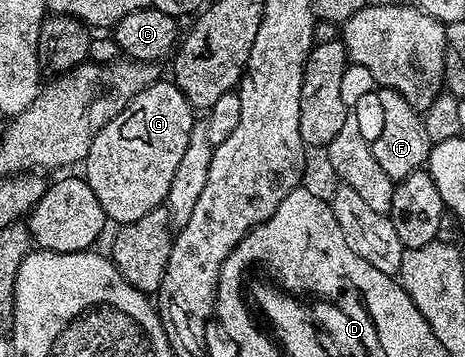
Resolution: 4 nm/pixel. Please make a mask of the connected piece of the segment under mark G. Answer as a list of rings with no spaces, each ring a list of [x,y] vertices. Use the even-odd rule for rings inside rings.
[[[160,79],[141,90],[112,121],[101,127],[87,152],[85,180],[93,195],[97,195],[97,203],[101,203],[108,222],[116,226],[128,225],[166,202],[169,183],[173,183],[173,171],[177,171],[177,163],[181,163],[185,147],[189,147],[189,135],[196,123],[196,110],[192,109],[189,99],[181,95],[174,80]]]

